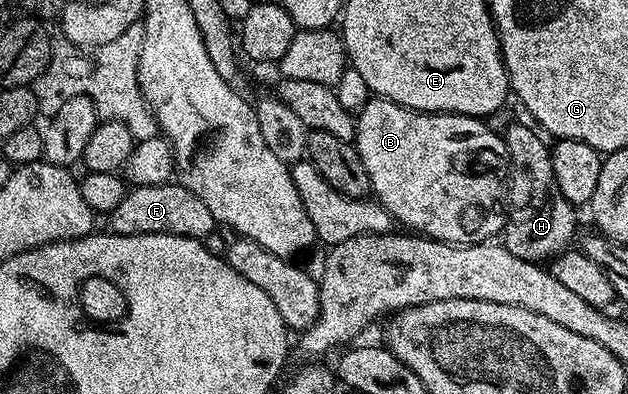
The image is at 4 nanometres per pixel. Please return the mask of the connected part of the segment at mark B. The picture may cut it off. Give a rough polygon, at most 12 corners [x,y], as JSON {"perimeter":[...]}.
{"perimeter":[[373,98],[374,199],[446,244],[502,233],[507,147],[474,116]]}

